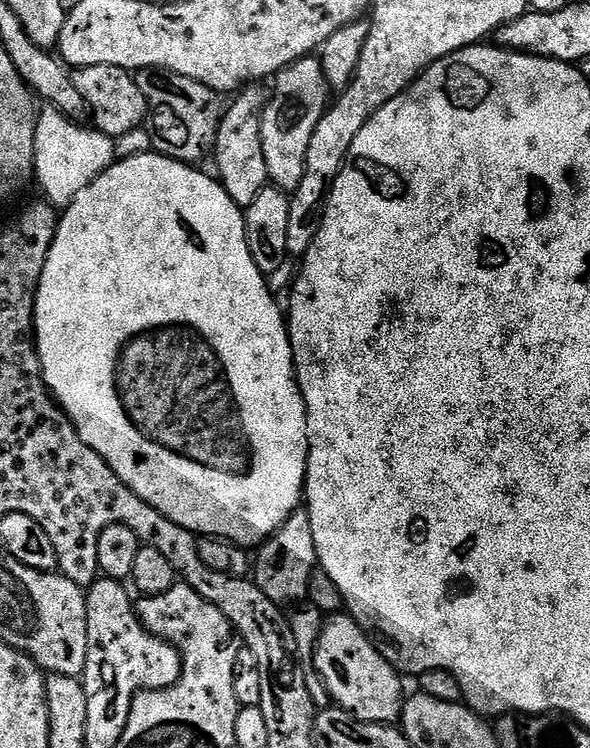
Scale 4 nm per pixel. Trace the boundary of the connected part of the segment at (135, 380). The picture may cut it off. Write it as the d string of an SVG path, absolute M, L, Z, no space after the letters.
M149 150L138 154L134 158L116 160L102 175L94 178L94 182L90 186L86 186L86 190L82 190L82 194L78 194L78 198L74 198L72 204L63 209L56 226L56 237L50 246L50 254L46 258L46 266L42 270L40 284L36 288L34 339L36 341L36 353L40 359L40 375L43 376L44 385L48 387L53 400L59 404L60 409L68 415L70 422L78 430L82 442L86 442L86 446L90 446L90 450L97 452L110 466L110 470L114 470L114 474L118 474L118 478L122 478L124 485L130 490L134 490L134 494L138 494L138 498L150 502L150 506L154 506L162 514L166 514L166 518L178 522L186 530L190 530L200 536L218 536L221 540L232 540L235 544L241 546L259 546L269 536L273 536L280 529L282 522L286 522L286 518L290 518L290 514L294 514L297 508L301 507L302 501L306 496L306 481L308 478L308 411L306 410L304 399L300 393L300 387L296 381L296 367L292 361L292 347L290 346L290 338L288 337L286 316L282 311L281 305L280 308L276 305L276 300L272 297L272 292L268 289L267 282L264 281L267 280L265 273L260 272L254 262L254 258L250 258L250 250L246 242L246 226L244 225L243 211L232 201L230 194L226 194L226 190L221 186L219 179L213 178L211 175L208 177L206 173L199 172L196 169L199 167L193 166L191 163L174 160L167 154L157 152L156 150Z

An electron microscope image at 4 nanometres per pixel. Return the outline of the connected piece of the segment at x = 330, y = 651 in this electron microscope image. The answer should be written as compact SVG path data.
M332 614L325 619L316 643L314 662L318 674L326 682L332 704L349 712L355 720L367 724L395 725L404 711L406 691L401 673L372 645L371 640L347 614Z

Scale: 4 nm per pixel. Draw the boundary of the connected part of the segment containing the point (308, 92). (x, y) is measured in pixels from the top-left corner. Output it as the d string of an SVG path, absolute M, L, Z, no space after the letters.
M315 55L303 56L277 72L274 83L262 114L262 155L266 157L269 181L292 194L306 174L306 150L310 150L310 138L314 138L314 130L318 130L318 122L329 107L330 89Z

